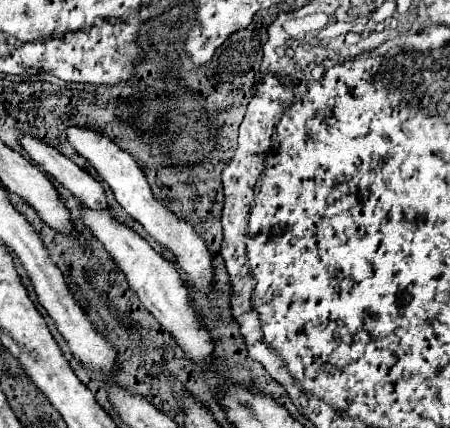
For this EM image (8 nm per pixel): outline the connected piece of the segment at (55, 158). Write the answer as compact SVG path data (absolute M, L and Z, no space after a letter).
M20 134L18 138L24 152L42 166L44 172L48 172L54 180L58 180L64 188L68 188L80 202L84 202L90 208L108 208L104 188L100 182L96 182L86 170L78 168L70 158L60 154L56 148L38 142L38 138L30 134Z

